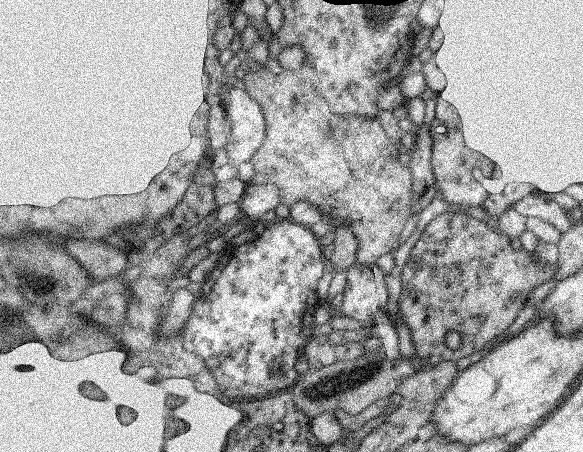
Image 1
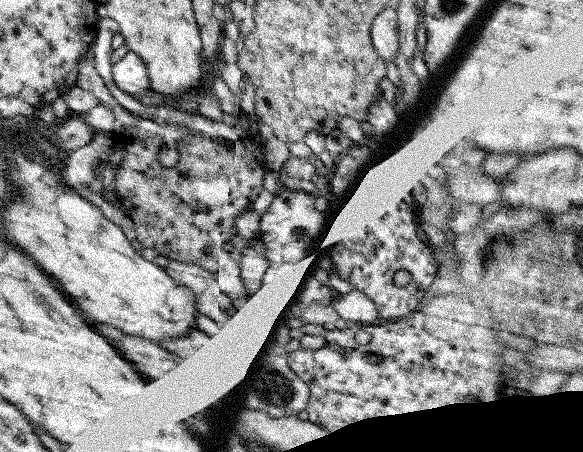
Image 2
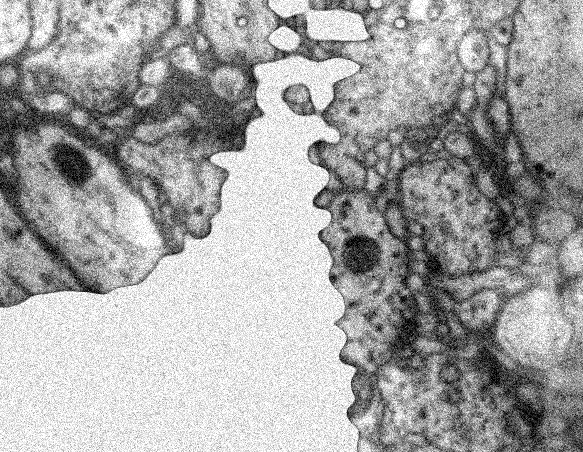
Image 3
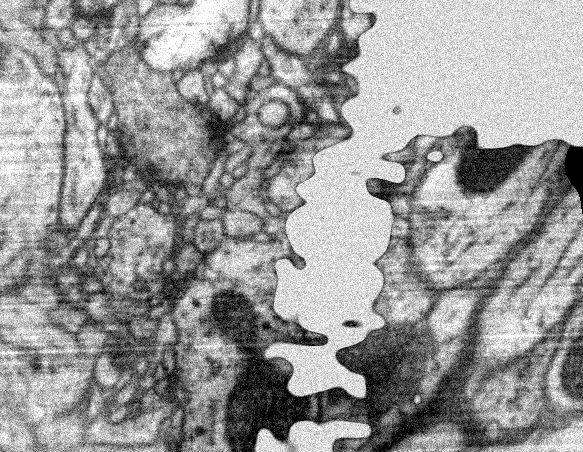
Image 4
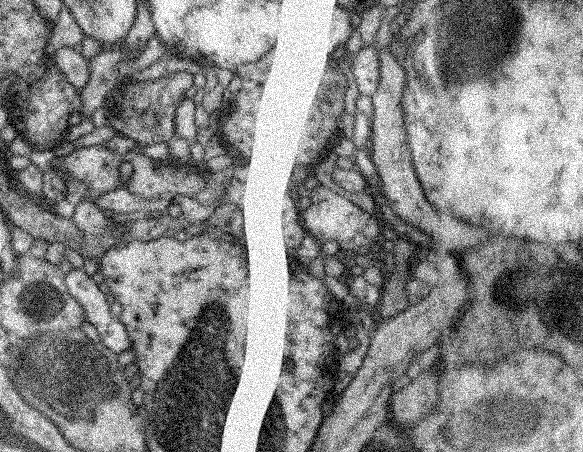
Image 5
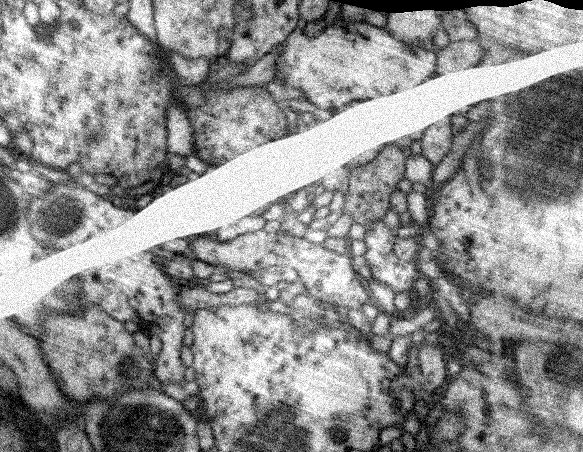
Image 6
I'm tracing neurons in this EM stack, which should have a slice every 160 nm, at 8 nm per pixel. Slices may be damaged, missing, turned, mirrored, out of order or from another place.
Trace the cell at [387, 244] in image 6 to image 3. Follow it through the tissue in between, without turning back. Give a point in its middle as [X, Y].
[460, 225]

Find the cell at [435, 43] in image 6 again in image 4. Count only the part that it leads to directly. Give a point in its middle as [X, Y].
[94, 0]

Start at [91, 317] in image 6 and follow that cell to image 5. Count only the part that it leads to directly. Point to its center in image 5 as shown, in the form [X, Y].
[34, 301]

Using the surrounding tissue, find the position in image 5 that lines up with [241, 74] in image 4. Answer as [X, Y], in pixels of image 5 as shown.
[168, 71]

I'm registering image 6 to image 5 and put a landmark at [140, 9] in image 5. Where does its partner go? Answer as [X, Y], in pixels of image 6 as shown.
[242, 51]

